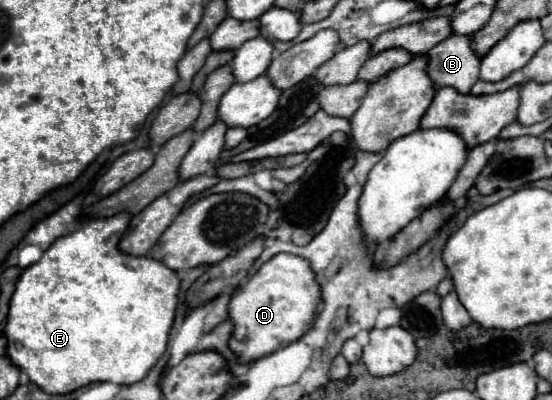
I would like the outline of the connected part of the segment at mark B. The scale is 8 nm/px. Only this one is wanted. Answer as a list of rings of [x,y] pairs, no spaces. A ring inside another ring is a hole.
[[[451,34],[443,42],[439,42],[427,54],[427,76],[431,78],[435,88],[455,88],[459,94],[469,94],[471,86],[479,80],[479,58],[469,48],[469,36],[455,36]]]

